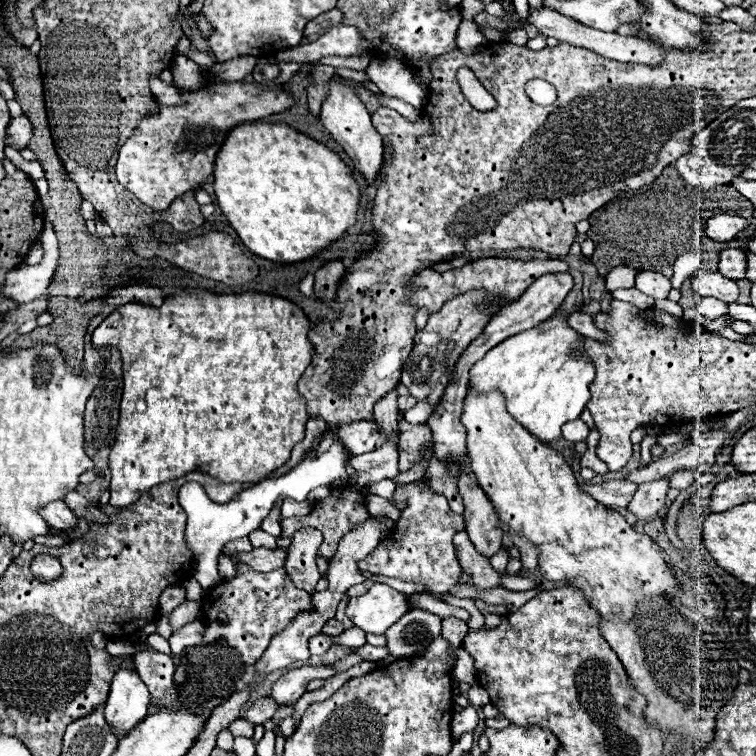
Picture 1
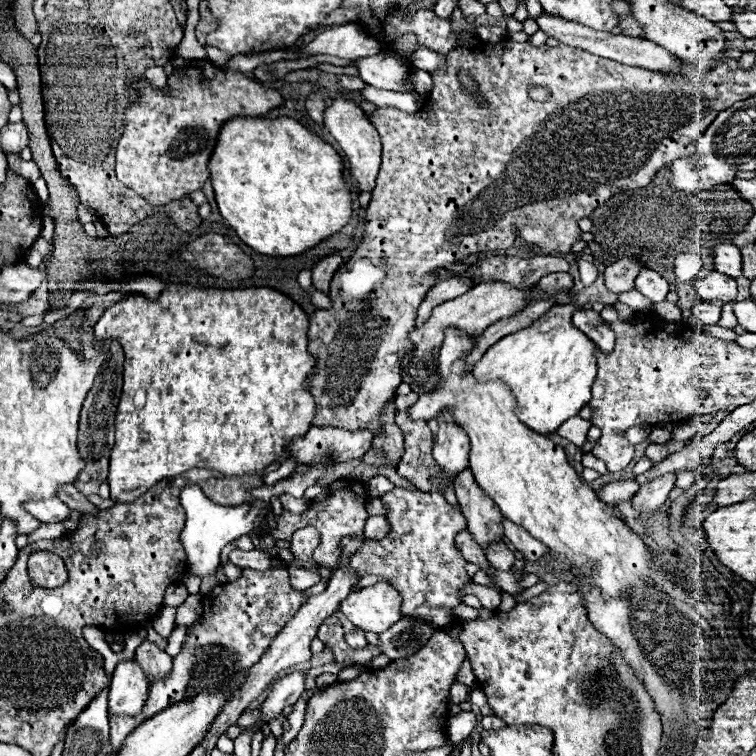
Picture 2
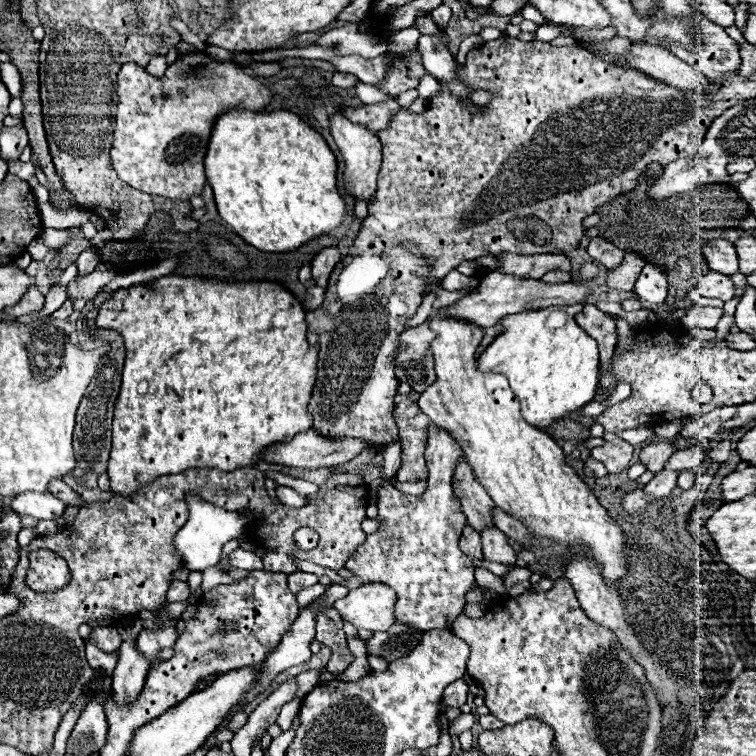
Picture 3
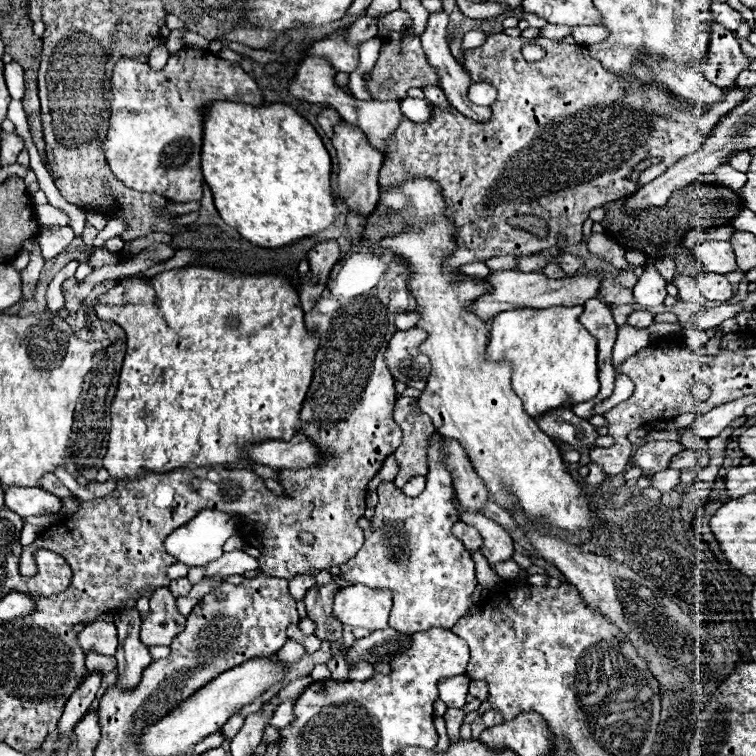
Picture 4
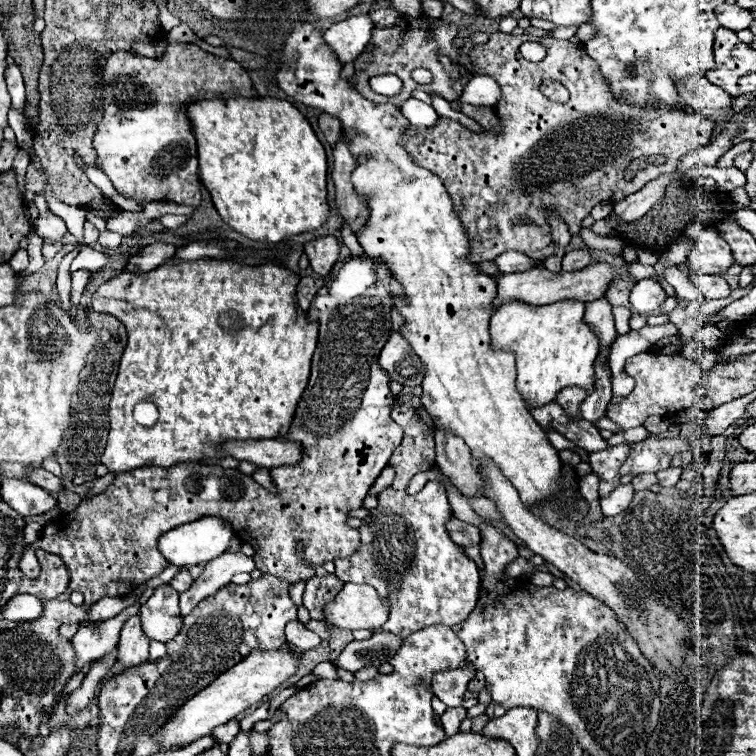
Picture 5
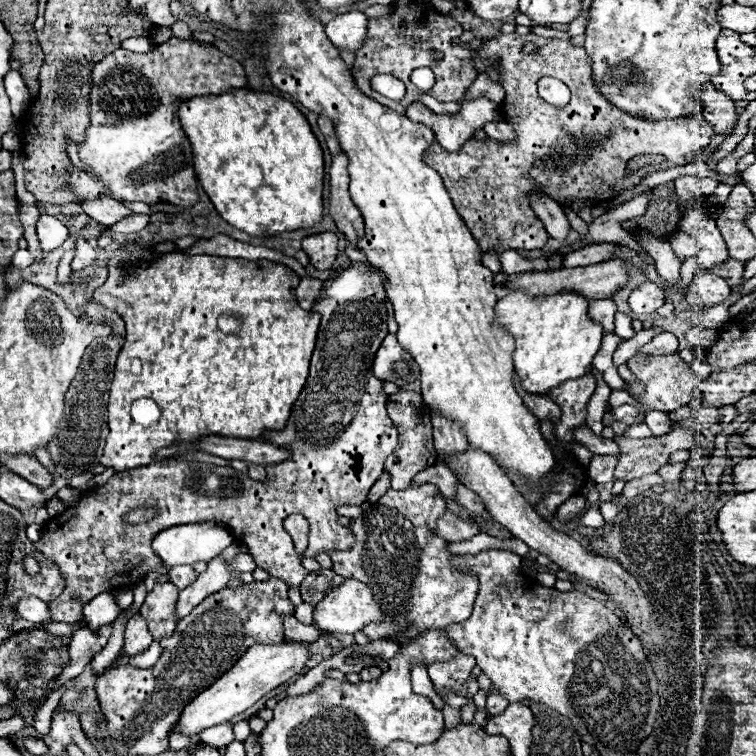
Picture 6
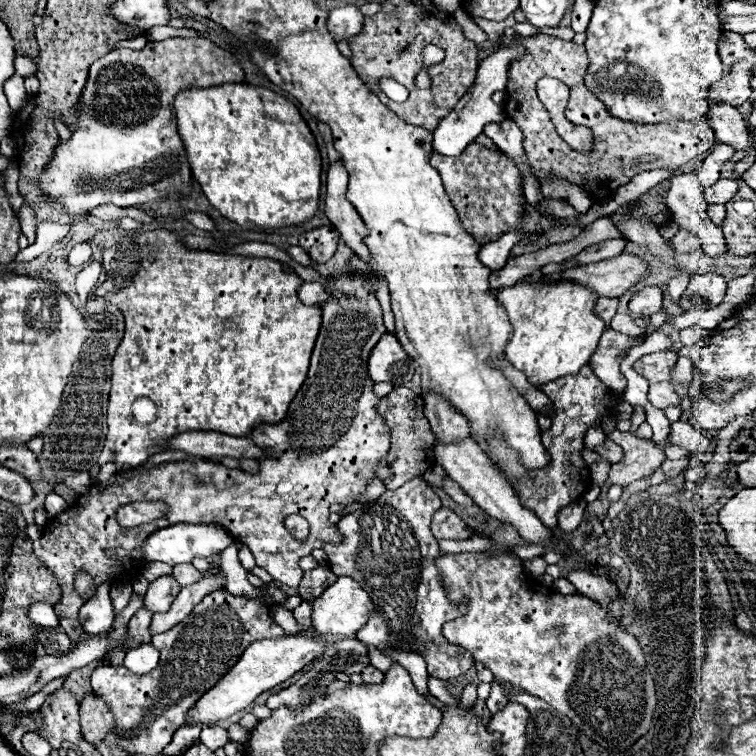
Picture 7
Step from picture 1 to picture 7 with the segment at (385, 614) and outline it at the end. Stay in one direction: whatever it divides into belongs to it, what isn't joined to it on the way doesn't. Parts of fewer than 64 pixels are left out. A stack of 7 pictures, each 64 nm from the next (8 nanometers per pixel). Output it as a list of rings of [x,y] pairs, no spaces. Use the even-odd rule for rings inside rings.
[[[340,576],[332,586],[328,586],[322,592],[322,596],[314,598],[310,606],[312,606],[312,616],[310,616],[312,630],[316,634],[342,634],[342,636],[354,636],[366,624],[368,614],[374,608],[368,592],[348,576]]]

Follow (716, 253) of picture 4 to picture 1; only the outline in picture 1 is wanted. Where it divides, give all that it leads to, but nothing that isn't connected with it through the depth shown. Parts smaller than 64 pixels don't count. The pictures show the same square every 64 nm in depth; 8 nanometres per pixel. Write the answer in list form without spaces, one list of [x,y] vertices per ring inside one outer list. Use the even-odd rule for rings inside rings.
[[[726,248],[720,252],[718,260],[718,272],[732,278],[732,280],[742,280],[746,270],[746,254],[740,248]]]

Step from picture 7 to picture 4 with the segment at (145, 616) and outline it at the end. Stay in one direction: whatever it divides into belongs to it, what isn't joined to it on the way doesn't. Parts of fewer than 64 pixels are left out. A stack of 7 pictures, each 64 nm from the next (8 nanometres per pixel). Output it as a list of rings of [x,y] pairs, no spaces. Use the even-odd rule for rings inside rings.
[[[122,610],[114,618],[118,626],[118,684],[122,688],[132,688],[140,682],[142,670],[152,662],[148,648],[140,640],[140,614],[138,610]]]

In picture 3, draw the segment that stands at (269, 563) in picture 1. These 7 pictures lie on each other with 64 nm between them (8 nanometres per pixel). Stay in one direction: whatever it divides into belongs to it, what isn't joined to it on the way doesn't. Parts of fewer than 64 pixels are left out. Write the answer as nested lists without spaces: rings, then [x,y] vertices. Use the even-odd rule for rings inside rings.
[[[234,550],[230,552],[228,560],[224,564],[218,564],[224,572],[228,572],[230,568],[238,568],[238,570],[262,570],[262,560],[254,554],[254,552],[248,552],[248,550]]]

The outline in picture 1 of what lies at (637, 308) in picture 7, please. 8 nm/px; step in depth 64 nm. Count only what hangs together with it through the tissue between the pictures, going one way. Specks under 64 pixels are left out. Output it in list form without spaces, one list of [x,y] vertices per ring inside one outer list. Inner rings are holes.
[[[642,270],[636,276],[636,288],[640,292],[644,292],[646,296],[652,296],[654,300],[664,300],[664,298],[668,298],[668,292],[672,286],[670,286],[670,280],[664,278],[662,274]]]

